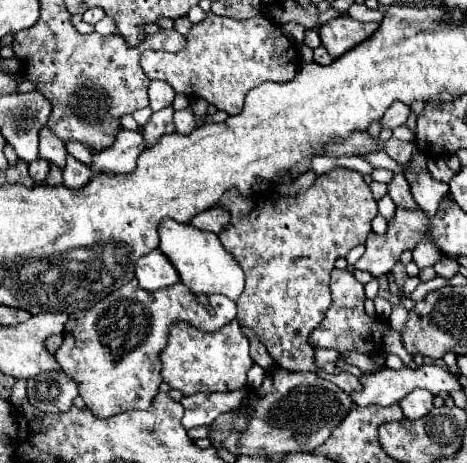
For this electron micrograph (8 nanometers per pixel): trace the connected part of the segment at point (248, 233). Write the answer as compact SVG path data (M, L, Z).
M334 167L332 171L316 177L314 185L302 189L300 193L278 195L272 199L264 193L244 197L240 195L240 191L236 191L236 187L232 187L222 195L218 205L230 213L230 225L218 237L222 245L232 251L232 255L238 259L240 267L246 273L246 289L242 297L236 301L236 319L240 327L250 329L268 349L270 357L286 371L316 372L348 394L360 391L362 386L358 377L348 372L329 375L318 369L314 363L314 347L308 339L330 307L330 273L334 269L334 261L338 257L346 257L352 247L364 245L368 233L372 231L370 223L378 211L376 199L372 197L372 191L364 181L364 175L346 167Z

